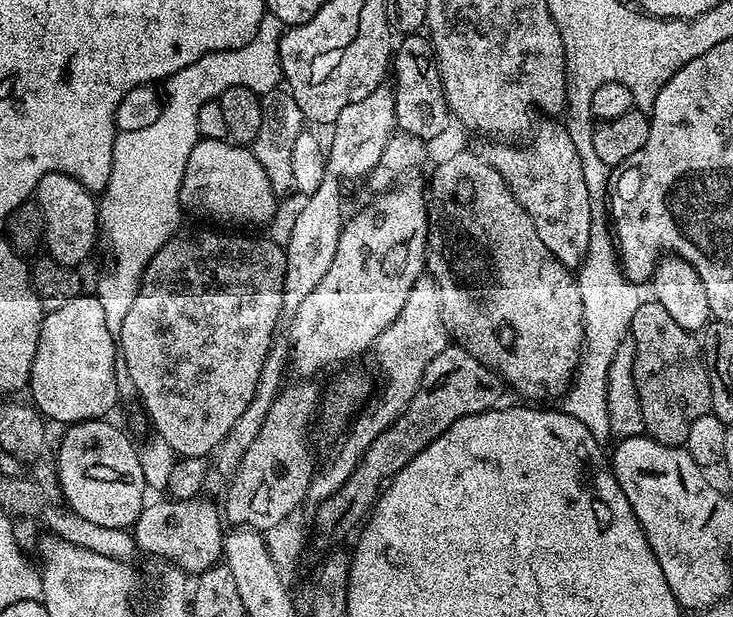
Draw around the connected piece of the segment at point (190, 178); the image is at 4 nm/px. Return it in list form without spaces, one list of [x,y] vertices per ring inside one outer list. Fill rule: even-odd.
[[[203,138],[197,139],[194,150],[190,150],[190,158],[186,162],[186,170],[182,178],[182,186],[180,187],[180,203],[185,209],[188,208],[192,212],[197,212],[200,216],[205,216],[208,220],[217,220],[217,225],[228,226],[224,224],[260,224],[260,226],[267,226],[271,220],[274,210],[278,203],[278,197],[274,190],[271,188],[270,179],[267,178],[266,170],[262,168],[262,164],[258,162],[258,158],[252,152],[251,147],[241,146],[235,142],[228,140],[205,140]]]

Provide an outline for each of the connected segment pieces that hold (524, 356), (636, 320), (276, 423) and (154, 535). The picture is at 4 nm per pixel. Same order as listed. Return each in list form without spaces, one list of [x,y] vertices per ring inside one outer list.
[[[479,151],[456,152],[448,156],[432,172],[432,189],[426,192],[428,206],[428,255],[426,257],[427,275],[433,276],[438,282],[438,290],[442,290],[442,322],[446,322],[446,330],[449,337],[459,347],[464,348],[478,362],[482,362],[488,368],[492,368],[500,375],[501,380],[509,389],[512,388],[520,396],[525,396],[528,402],[548,402],[551,396],[563,397],[572,380],[576,376],[576,368],[580,365],[580,354],[584,351],[584,307],[582,306],[582,294],[576,281],[576,276],[546,250],[542,238],[538,238],[538,230],[534,230],[534,222],[526,210],[514,198],[514,194],[506,186],[502,174],[490,166],[479,154]]]
[[[655,298],[645,299],[634,310],[630,337],[634,340],[633,376],[645,419],[644,431],[663,444],[684,446],[690,426],[712,411],[710,378],[701,341],[682,330]]]
[[[300,378],[297,384],[285,383],[277,392],[266,418],[262,422],[262,430],[258,430],[258,438],[242,454],[242,462],[232,475],[226,491],[223,493],[222,512],[229,525],[242,528],[265,530],[278,524],[291,511],[299,509],[308,499],[308,487],[314,475],[312,468],[312,444],[308,441],[308,423],[322,408],[322,391],[311,379]]]
[[[197,496],[188,500],[163,498],[147,503],[132,527],[137,549],[143,553],[166,558],[182,572],[197,576],[219,563],[223,557],[223,537],[219,522],[222,514],[214,503]]]

